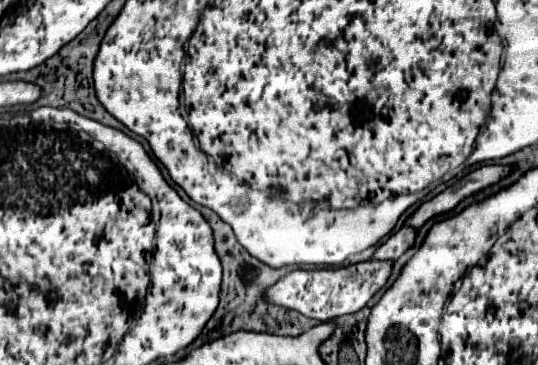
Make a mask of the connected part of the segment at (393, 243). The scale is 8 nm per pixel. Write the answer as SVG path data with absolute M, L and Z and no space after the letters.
M400 227L396 229L376 251L374 251L374 259L398 259L406 253L408 247L414 245L416 241L416 227Z

